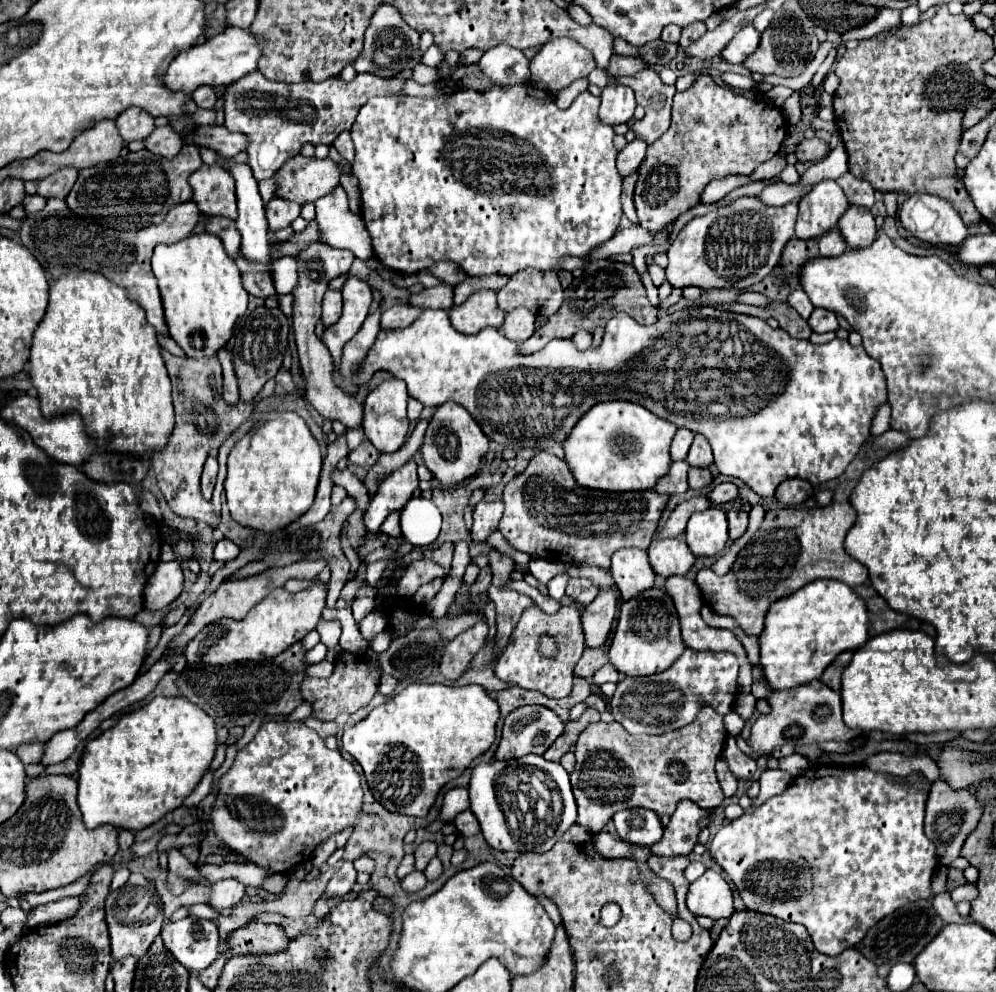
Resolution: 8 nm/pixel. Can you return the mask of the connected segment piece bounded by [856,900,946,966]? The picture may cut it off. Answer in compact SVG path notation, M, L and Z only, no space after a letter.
M920 900L914 904L908 904L900 910L896 910L894 914L890 914L888 918L880 920L880 924L876 924L872 930L868 930L864 942L860 942L856 946L856 950L860 950L876 966L882 966L882 964L894 966L898 962L912 964L916 960L916 956L928 946L928 942L932 942L932 938L938 936L938 932L944 928L944 924L946 922L942 922L942 918L934 912L932 902Z

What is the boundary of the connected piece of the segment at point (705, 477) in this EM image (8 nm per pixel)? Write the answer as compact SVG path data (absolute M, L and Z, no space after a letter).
M690 468L688 472L688 484L692 490L700 490L704 486L708 486L712 482L712 472L706 468L706 470L696 470L696 468Z

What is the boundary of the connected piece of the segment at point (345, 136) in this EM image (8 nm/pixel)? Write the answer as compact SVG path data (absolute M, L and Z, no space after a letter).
M342 132L336 140L334 140L334 144L332 144L348 162L352 162L352 158L354 158L354 144L352 144L352 138L350 138L350 132Z

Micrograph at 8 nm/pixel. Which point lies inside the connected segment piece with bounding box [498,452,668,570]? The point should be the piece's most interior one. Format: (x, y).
(543, 518)

